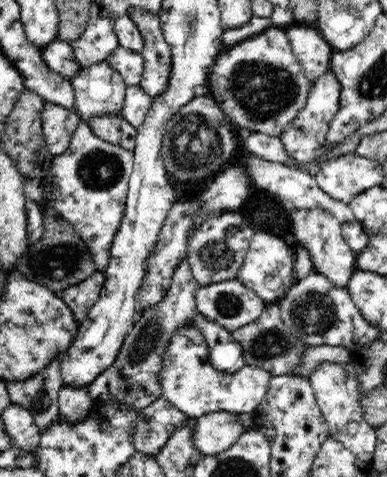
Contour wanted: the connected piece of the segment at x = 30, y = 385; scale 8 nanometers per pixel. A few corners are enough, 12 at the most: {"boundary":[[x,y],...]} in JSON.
{"boundary":[[63,356],[24,381],[6,382],[11,404],[41,432],[59,414]]}

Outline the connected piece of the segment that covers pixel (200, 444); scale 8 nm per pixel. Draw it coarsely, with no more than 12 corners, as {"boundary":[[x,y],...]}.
{"boundary":[[239,413],[204,414],[193,445],[204,456],[228,450],[243,432]]}

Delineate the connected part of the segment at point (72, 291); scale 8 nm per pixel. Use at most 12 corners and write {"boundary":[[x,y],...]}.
{"boundary":[[104,272],[59,294],[81,324],[99,300]]}

